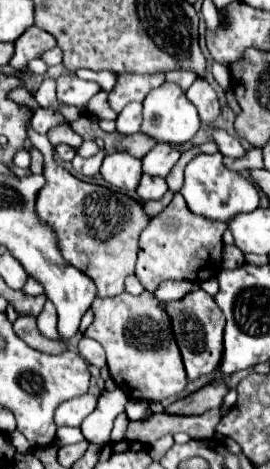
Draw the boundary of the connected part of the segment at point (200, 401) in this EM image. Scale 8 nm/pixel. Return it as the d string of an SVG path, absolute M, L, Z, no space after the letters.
M213 380L211 384L199 388L197 392L169 404L165 410L173 414L201 414L211 408L221 408L225 394L229 392L229 386L223 380Z

